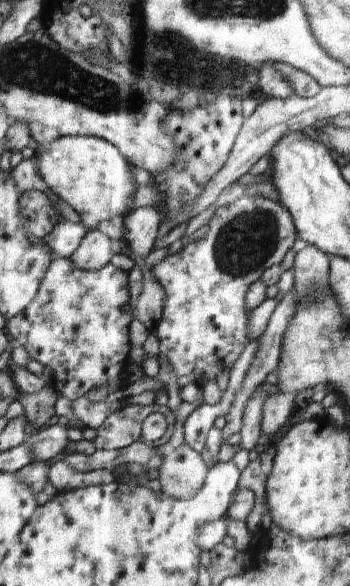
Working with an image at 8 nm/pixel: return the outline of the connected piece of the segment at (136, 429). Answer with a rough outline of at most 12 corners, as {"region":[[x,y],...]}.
{"region":[[126,405],[110,414],[92,440],[97,449],[125,448],[141,436],[149,414],[167,429],[153,446],[168,444],[176,416],[167,405]]}

